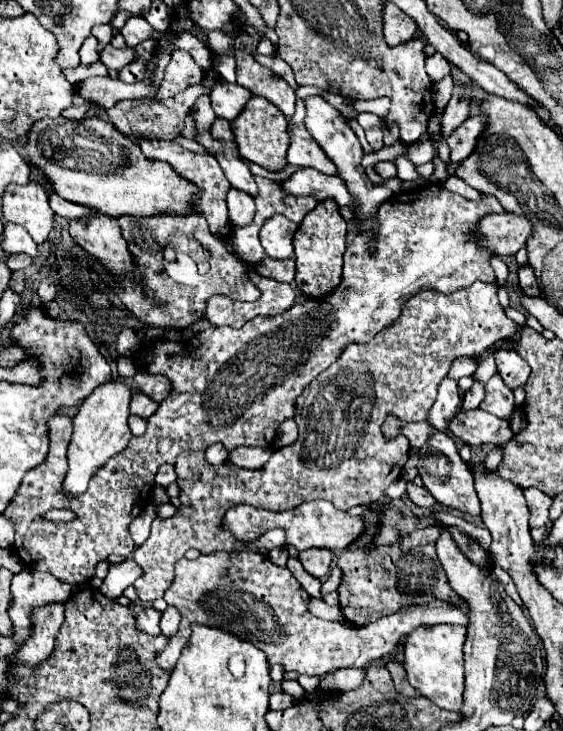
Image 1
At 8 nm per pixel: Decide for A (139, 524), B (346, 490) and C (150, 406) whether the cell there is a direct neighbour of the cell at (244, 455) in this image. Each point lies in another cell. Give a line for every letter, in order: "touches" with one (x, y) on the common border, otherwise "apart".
A: apart
B: touches (250, 468)
C: apart

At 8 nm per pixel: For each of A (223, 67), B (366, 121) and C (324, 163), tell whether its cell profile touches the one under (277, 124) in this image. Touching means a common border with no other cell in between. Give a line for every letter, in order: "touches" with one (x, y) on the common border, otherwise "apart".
A: apart
B: apart
C: touches (288, 147)

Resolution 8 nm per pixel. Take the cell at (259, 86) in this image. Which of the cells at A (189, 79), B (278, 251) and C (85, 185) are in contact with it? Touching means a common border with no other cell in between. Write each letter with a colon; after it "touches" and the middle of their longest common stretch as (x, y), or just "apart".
A: apart
B: apart
C: apart

